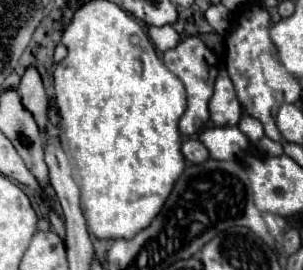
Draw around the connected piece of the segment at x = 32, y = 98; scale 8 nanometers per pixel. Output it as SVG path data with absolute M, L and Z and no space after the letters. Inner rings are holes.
M27 67L25 75L21 77L21 83L17 87L21 99L23 99L23 105L35 115L35 121L39 125L39 129L45 127L47 123L47 93L45 93L45 87L43 87L43 81L41 81L41 75L35 67Z

